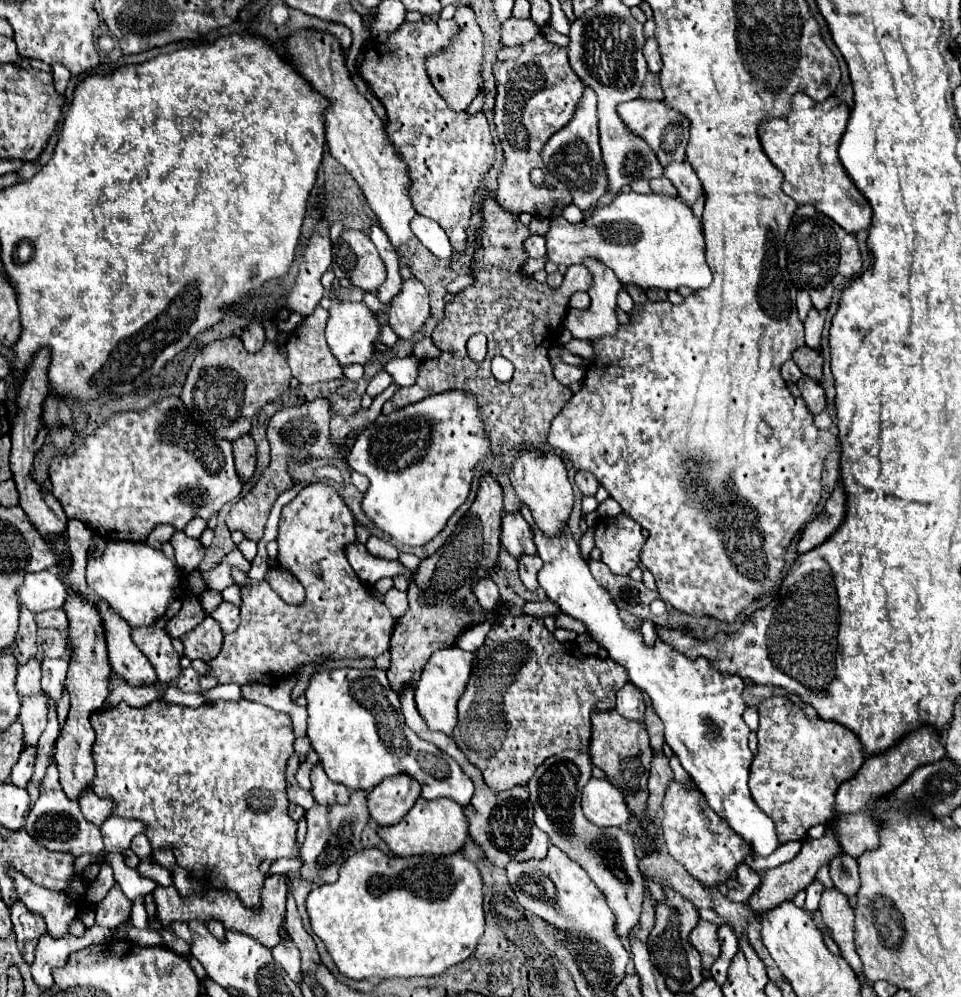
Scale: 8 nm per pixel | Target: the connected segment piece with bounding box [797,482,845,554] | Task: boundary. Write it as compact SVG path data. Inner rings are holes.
M841 482L835 486L835 490L831 492L825 508L821 514L817 514L803 530L799 542L797 542L797 552L809 552L811 548L819 546L821 542L825 542L831 532L837 530L837 526L843 522L845 518L845 492Z

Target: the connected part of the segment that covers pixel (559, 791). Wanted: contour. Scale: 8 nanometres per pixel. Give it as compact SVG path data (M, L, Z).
M565 750L547 758L529 780L529 800L535 808L535 824L549 836L553 846L567 852L571 860L585 868L589 878L607 896L607 904L617 916L617 932L621 936L631 936L631 928L639 922L645 882L639 872L639 858L635 856L633 838L617 826L595 826L581 810L581 790L591 778L591 766L593 764L587 752Z

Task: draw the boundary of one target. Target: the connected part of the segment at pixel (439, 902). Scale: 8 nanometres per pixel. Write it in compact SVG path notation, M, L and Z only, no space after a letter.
M367 848L361 852L355 852L341 868L339 868L339 878L337 882L331 884L323 884L317 886L309 892L307 896L307 912L311 916L311 924L313 924L313 932L325 942L333 962L337 964L339 972L345 974L347 978L355 978L355 980L363 980L369 976L379 976L379 978L393 978L393 976L437 976L441 972L445 972L449 966L463 962L477 946L477 940L483 934L485 928L485 914L483 914L483 880L479 874L479 868L475 866L475 862L467 860L463 856L463 850L451 854L451 856L387 856L385 852L381 852L379 848Z

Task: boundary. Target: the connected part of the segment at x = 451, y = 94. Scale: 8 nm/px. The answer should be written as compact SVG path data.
M457 4L455 8L457 10L455 10L453 20L459 26L459 34L453 36L449 48L445 48L443 52L437 52L435 56L429 56L425 60L425 70L429 74L433 88L447 102L447 106L453 112L463 112L479 92L479 84L481 84L481 76L479 76L481 68L479 66L481 66L481 58L483 58L483 34L479 30L475 14L469 6Z

